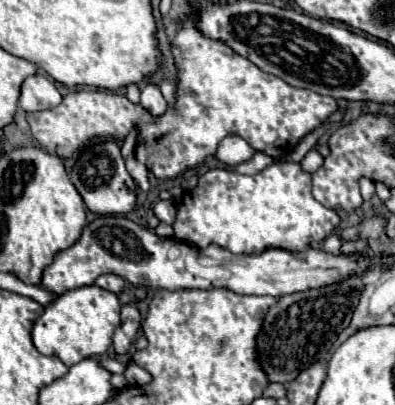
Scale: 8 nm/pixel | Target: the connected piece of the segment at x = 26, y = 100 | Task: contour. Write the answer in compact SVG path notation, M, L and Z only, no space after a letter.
M41 74L29 76L21 86L19 106L25 112L37 112L37 110L49 110L55 108L61 102L61 94L55 88L53 80Z

